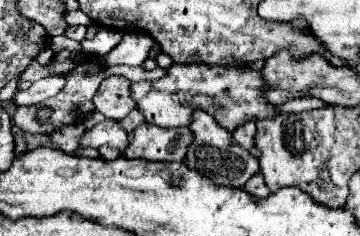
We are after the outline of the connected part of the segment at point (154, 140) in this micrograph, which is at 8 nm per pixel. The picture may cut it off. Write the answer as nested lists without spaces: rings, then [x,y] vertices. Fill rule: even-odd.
[[[150,123],[140,125],[130,133],[130,143],[124,149],[128,159],[146,159],[146,161],[184,161],[188,147],[192,145],[190,127],[162,129]]]

